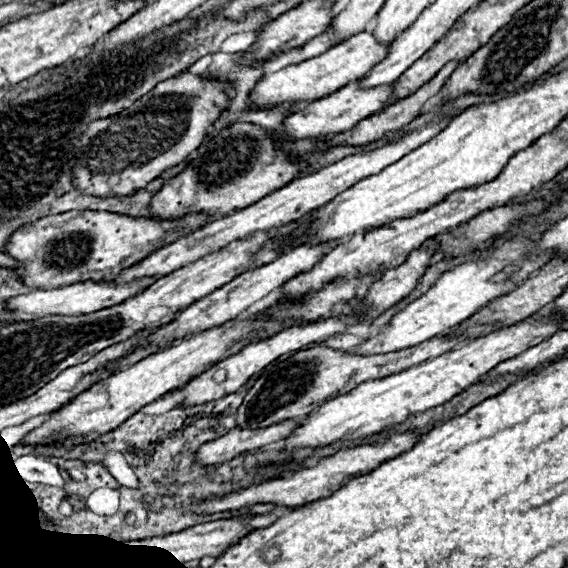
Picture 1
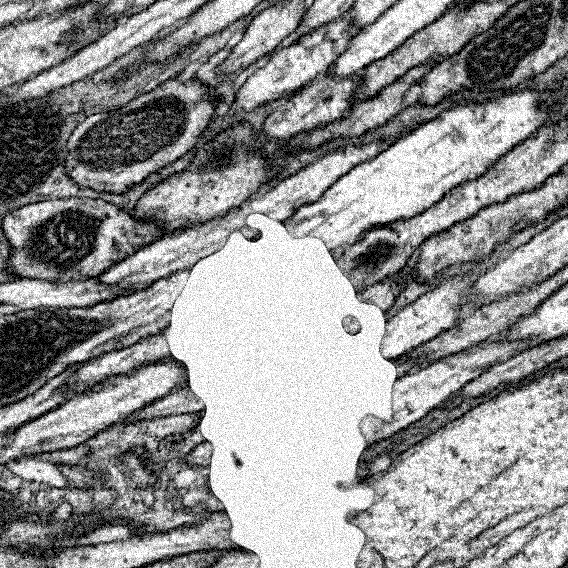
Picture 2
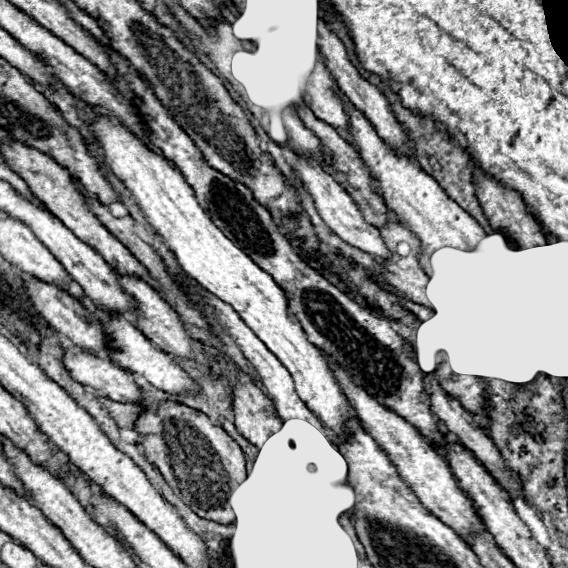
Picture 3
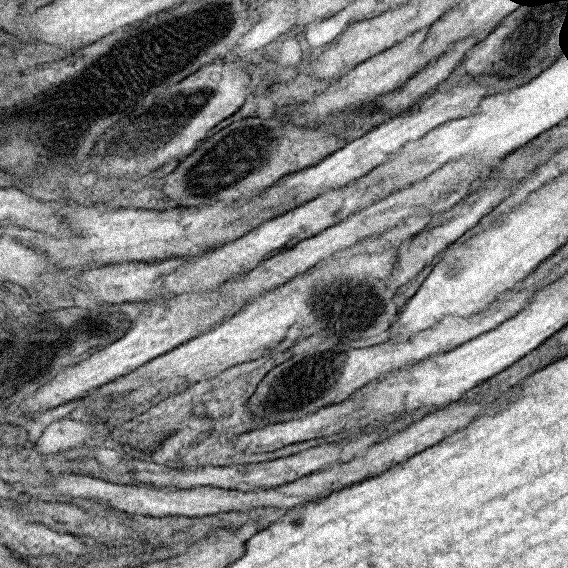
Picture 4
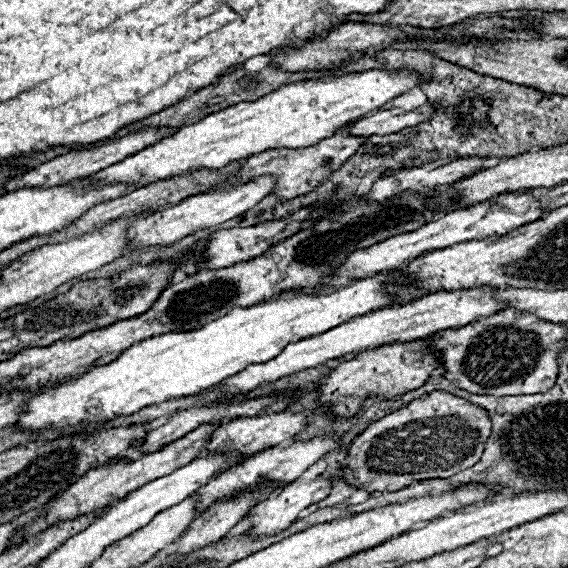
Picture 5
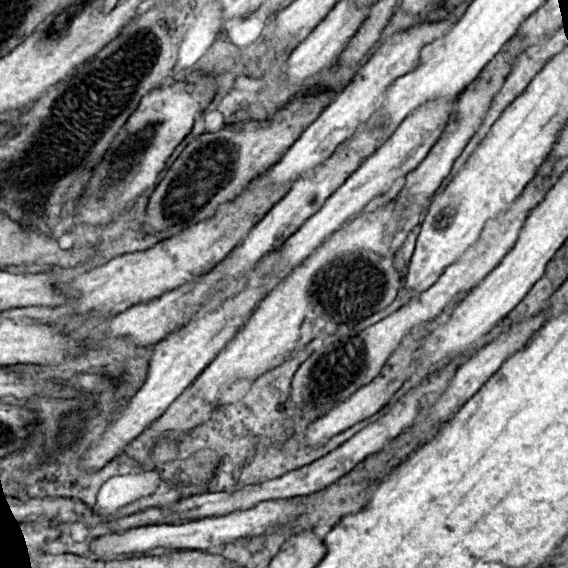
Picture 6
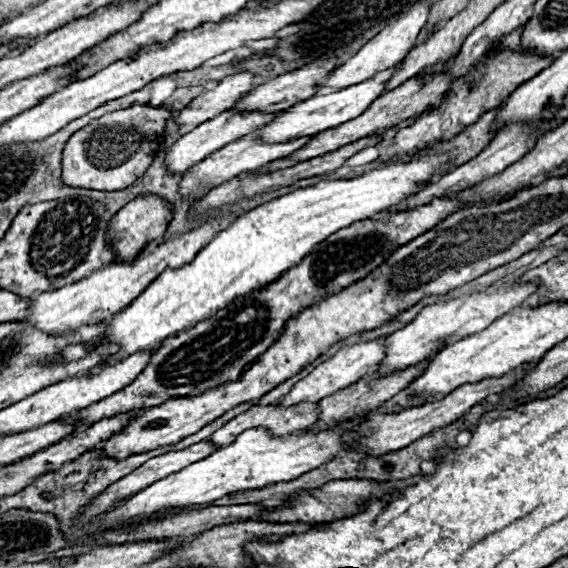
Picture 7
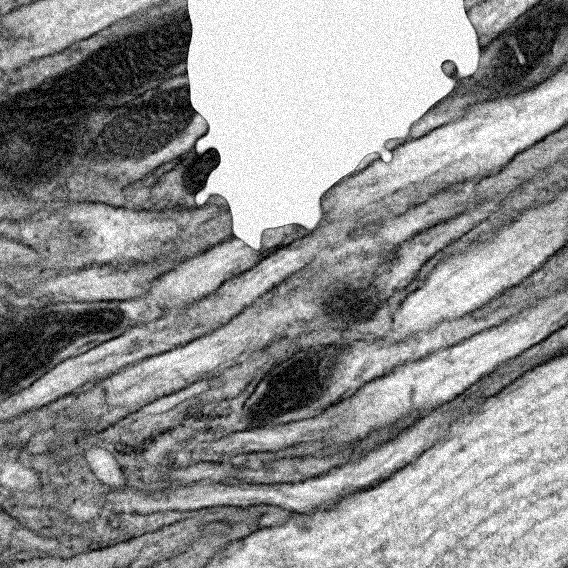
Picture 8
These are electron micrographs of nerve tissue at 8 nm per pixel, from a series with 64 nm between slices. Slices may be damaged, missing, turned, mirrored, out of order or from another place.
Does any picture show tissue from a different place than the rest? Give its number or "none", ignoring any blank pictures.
none

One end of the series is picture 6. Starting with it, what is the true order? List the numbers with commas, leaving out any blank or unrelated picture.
6, 4, 8, 1, 2, 5, 3, 7

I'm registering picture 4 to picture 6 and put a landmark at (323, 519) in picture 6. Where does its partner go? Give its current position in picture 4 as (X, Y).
(253, 520)

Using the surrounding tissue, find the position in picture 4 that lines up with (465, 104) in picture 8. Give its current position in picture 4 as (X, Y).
(461, 102)

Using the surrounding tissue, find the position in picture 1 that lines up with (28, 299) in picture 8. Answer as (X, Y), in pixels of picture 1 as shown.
(23, 315)

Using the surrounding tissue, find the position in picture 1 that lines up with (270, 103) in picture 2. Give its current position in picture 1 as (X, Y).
(276, 114)

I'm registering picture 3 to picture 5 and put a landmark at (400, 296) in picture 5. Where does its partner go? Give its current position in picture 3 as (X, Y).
(307, 395)

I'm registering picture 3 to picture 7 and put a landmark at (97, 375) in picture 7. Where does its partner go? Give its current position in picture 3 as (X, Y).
(400, 455)

